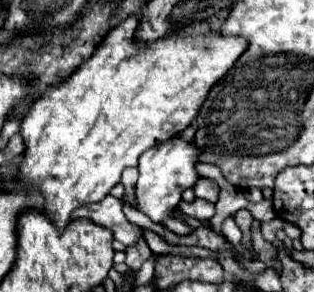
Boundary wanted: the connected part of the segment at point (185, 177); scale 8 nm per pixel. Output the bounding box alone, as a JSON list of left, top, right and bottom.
[134,137,198,223]

